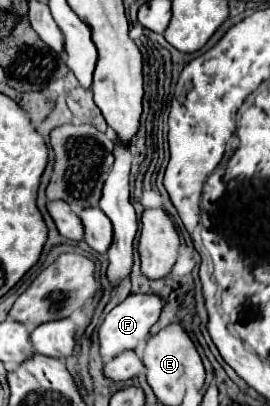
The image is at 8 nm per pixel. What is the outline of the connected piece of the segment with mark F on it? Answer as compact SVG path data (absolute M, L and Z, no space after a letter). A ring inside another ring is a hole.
M138 293L138 295L128 295L120 305L116 305L100 325L100 353L102 359L114 359L126 349L136 349L144 339L148 339L148 333L152 325L160 319L160 313L164 309L164 299L156 293Z

